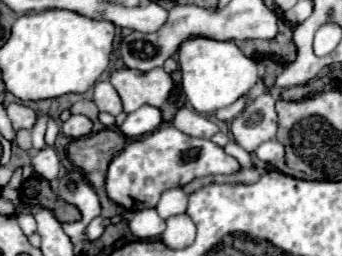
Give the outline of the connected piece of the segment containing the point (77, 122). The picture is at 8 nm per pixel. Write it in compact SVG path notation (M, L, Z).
M72 115L66 123L64 123L64 135L68 135L70 139L80 139L92 133L92 121L84 115Z

